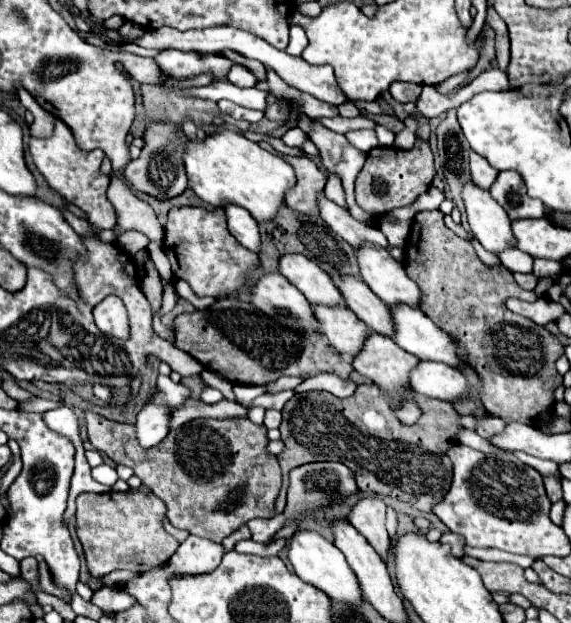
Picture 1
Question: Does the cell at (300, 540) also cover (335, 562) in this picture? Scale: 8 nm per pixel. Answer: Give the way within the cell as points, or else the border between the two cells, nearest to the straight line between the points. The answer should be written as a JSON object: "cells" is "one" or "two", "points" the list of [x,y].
{"cells":"one","points":[[316,556]]}

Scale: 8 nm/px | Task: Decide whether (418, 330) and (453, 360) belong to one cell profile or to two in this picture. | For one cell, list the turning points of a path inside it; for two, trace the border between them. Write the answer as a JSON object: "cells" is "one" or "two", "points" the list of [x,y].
{"cells":"one","points":[[437,343]]}

